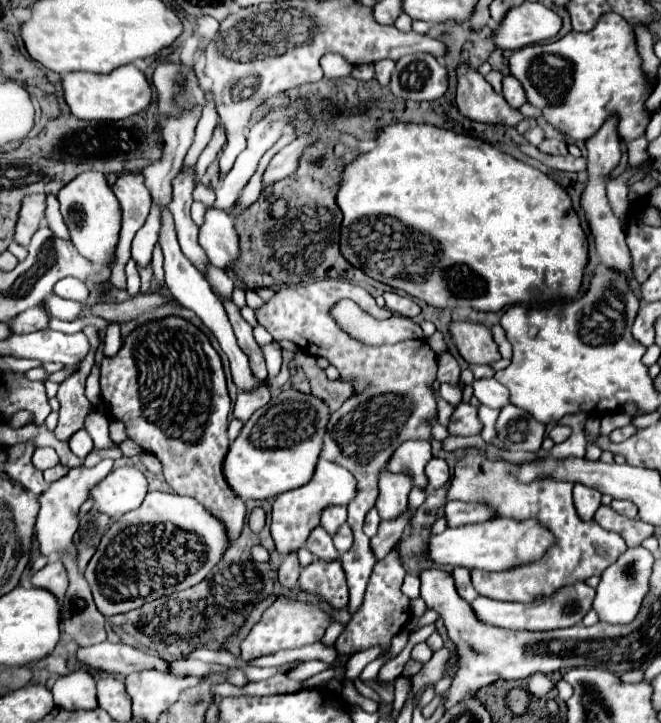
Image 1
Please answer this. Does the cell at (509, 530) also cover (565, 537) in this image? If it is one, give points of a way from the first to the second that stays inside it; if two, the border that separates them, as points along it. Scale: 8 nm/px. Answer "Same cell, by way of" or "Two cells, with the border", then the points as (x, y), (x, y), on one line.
Two cells, with the border (504, 570), (537, 561), (555, 543), (555, 539), (548, 529), (540, 525), (539, 521), (528, 519), (521, 522), (510, 518), (494, 517)

